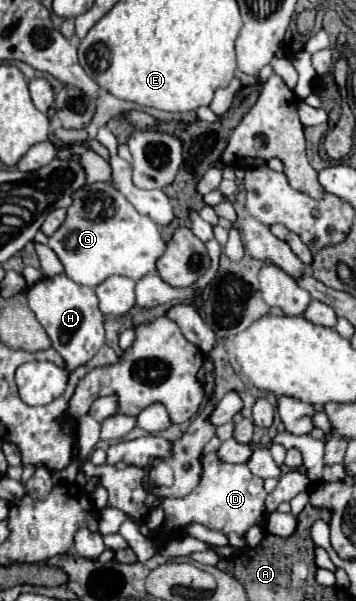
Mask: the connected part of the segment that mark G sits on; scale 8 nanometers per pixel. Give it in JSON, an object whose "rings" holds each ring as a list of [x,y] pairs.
{"rings":[[[93,182],[93,184],[83,186],[83,190],[75,192],[73,204],[67,208],[67,220],[49,238],[49,248],[57,254],[57,258],[61,260],[61,264],[65,268],[65,274],[73,282],[95,288],[95,286],[99,286],[99,282],[103,282],[115,274],[123,274],[133,280],[139,280],[139,278],[155,272],[155,262],[165,252],[165,242],[161,240],[161,232],[155,226],[155,222],[151,222],[149,218],[143,218],[115,186],[105,184],[105,182]]]}

